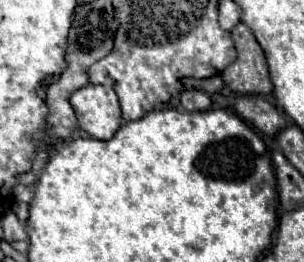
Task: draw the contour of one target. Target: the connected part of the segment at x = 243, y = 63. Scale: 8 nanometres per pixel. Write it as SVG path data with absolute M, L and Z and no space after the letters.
M239 23L233 31L233 41L237 49L237 61L223 69L221 77L225 85L235 93L249 93L249 95L265 95L273 91L269 71L265 59L261 55L261 47L255 43L253 31Z

